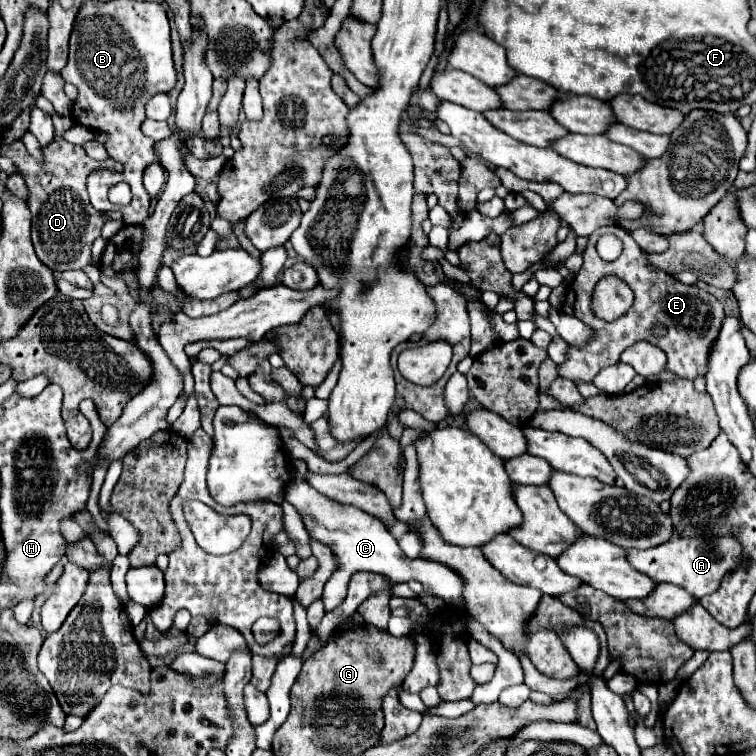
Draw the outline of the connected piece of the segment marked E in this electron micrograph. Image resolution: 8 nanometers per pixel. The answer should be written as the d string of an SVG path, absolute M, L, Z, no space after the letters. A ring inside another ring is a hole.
M618 225L600 227L598 231L592 233L592 237L588 239L588 247L584 251L584 265L578 271L578 275L574 277L562 309L564 309L564 313L584 321L596 335L583 349L569 345L566 361L558 365L558 375L564 379L570 379L570 381L576 381L576 383L592 381L603 368L619 362L620 355L628 345L633 345L640 340L650 341L652 345L660 347L668 355L668 371L672 371L678 379L692 381L700 375L706 375L708 355L710 355L710 349L714 347L714 343L718 339L716 335L720 335L720 327L722 327L722 311L718 311L718 299L714 295L702 291L698 285L682 285L676 279L672 279L668 273L664 273L662 269L656 269L648 261L648 257L636 247L630 233ZM604 233L614 233L624 243L622 255L612 263L602 261L596 253L596 241ZM608 275L622 279L634 293L634 303L632 303L630 311L614 322L601 320L592 311L592 293L594 293L596 281L600 281L602 277L608 277ZM658 323L666 327L666 335L652 333L654 325L658 325Z

